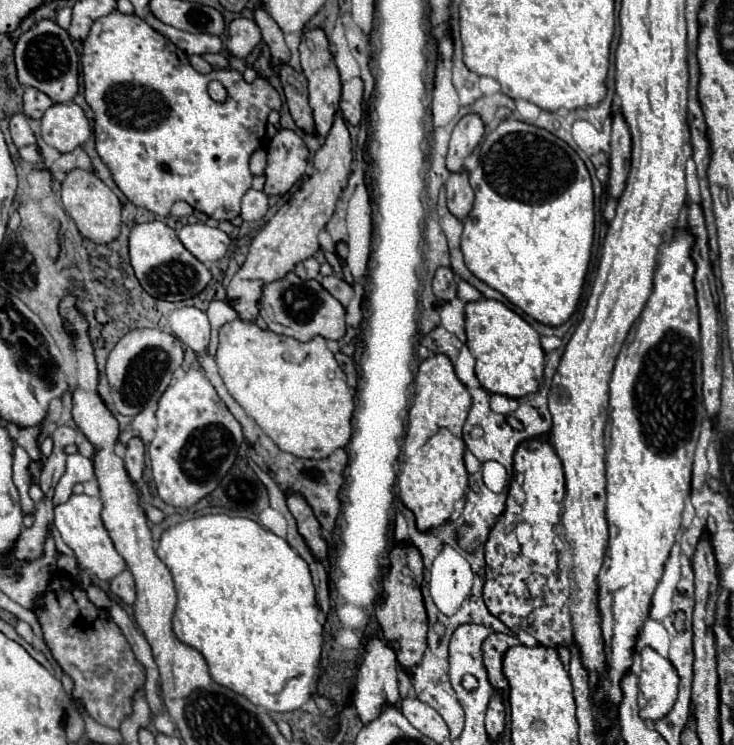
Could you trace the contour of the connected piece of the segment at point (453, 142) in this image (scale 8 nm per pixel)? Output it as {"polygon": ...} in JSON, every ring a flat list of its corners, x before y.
{"polygon":[[468,113,464,115,458,125,454,127,452,139,450,139,450,149,446,157,446,167,450,171,460,171,464,169,464,159,472,153,472,149,480,143,484,135,484,123,478,113]]}

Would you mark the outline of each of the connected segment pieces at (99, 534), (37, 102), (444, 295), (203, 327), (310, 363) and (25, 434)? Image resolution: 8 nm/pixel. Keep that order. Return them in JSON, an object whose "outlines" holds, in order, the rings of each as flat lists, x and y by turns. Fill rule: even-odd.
{"outlines":[[[72,495,66,503,54,507,54,517,56,517,54,525,60,531,64,543,74,551,80,567,86,569,86,571,90,571,90,573,94,573,100,581,110,581,112,577,116,577,118,573,122,573,126,569,126,563,116,553,114,543,112,543,108,531,102,525,100,511,102,511,100,497]],[[28,87,24,91,24,113,30,117,30,119,40,119,44,115,44,111,52,105,50,97,46,97,46,93,34,89,34,87]],[[440,267,436,271,432,287,434,287,434,295,442,301,452,301,456,297,456,281,450,267]],[[180,307,168,315,172,333,190,349,204,353,210,343,210,323,198,307]],[[238,317,220,327,220,343,214,359,228,393,282,451,306,459,324,459,350,441,354,395,346,385,346,375,338,367,334,353,326,347,324,337,302,343,294,337,260,329,256,323]],[[36,425,36,427,20,427,18,439,16,439,16,443,22,449,26,449,26,453,34,461,42,461,42,453,40,453,40,447,38,447,38,437,40,437,40,425]]]}

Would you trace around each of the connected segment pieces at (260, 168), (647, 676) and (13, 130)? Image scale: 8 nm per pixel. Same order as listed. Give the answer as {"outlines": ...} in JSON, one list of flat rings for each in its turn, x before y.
{"outlines":[[[258,149,250,159,250,171,254,175,264,175,264,169,266,169,266,151]],[[650,647,640,651,640,679,638,679,638,707,642,719,658,721,674,705,678,693,678,673,670,659,658,655]],[[18,113,10,119,10,135,16,147,24,147,24,145,32,145,36,143,36,137,28,125,28,117]]]}

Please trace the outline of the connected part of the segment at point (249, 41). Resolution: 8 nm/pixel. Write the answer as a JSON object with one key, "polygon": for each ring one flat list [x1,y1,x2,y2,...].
{"polygon":[[238,17,228,27,228,39,226,39,226,51,232,57,244,59,250,55,250,51,260,43,262,35,254,21]]}

